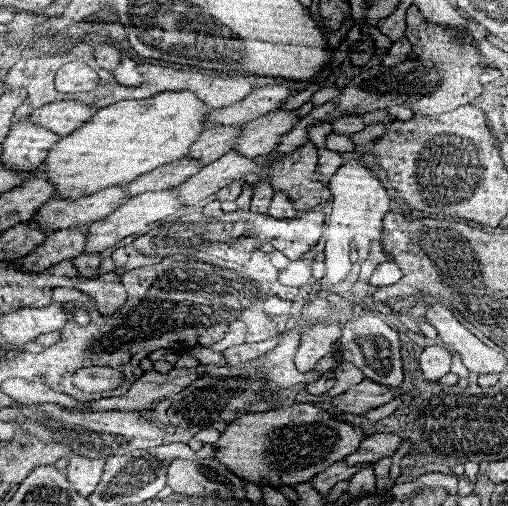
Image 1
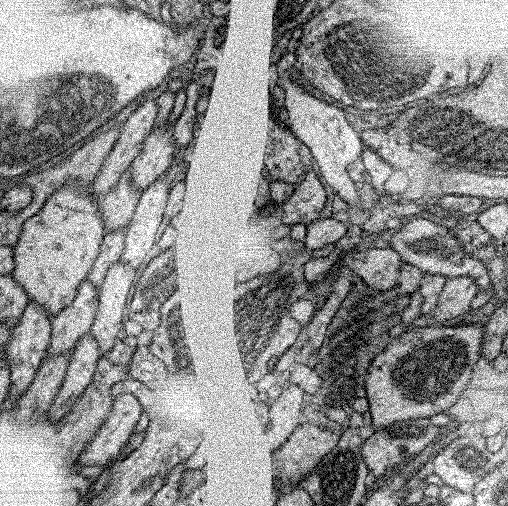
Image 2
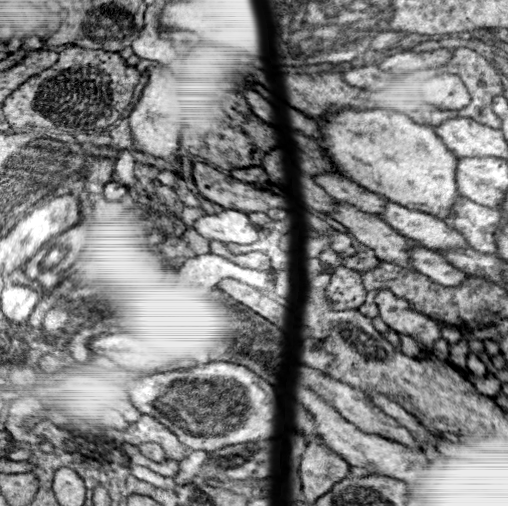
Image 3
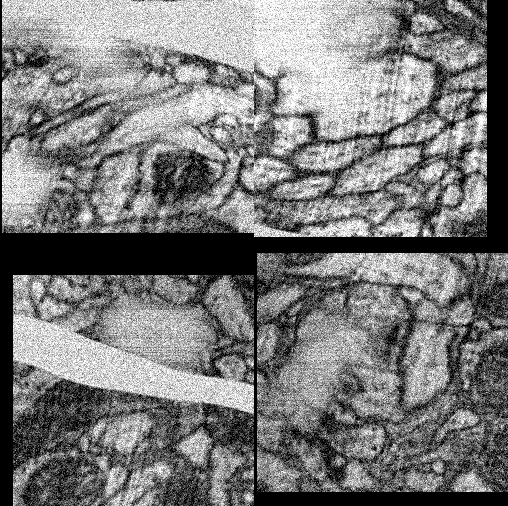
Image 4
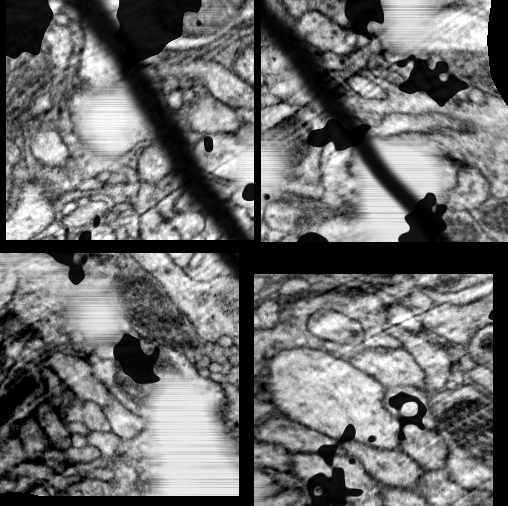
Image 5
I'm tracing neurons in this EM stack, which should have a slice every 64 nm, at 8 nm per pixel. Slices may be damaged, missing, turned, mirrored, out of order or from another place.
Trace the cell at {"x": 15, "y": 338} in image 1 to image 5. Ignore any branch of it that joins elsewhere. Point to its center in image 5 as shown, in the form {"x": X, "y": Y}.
{"x": 316, "y": 29}

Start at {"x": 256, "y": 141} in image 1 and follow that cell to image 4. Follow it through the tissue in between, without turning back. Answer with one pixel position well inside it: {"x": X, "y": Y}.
{"x": 261, "y": 345}

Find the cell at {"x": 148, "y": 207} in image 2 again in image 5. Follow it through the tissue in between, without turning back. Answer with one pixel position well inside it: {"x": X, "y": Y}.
{"x": 232, "y": 160}

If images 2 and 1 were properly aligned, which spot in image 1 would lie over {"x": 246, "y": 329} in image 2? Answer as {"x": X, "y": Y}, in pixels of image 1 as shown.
{"x": 187, "y": 294}

